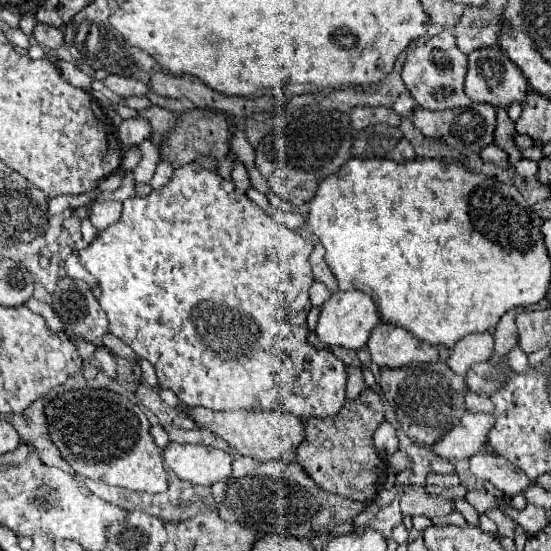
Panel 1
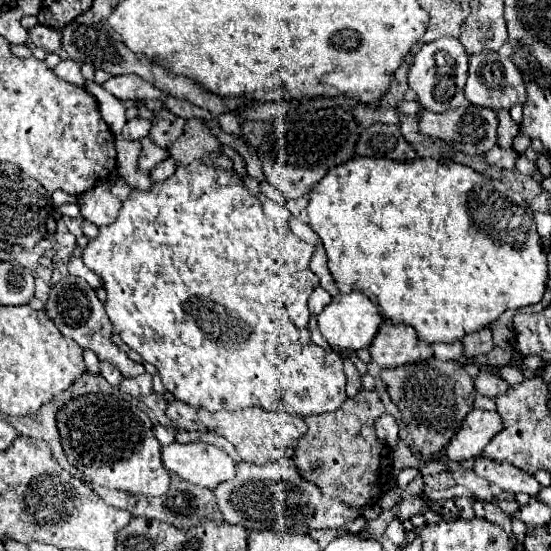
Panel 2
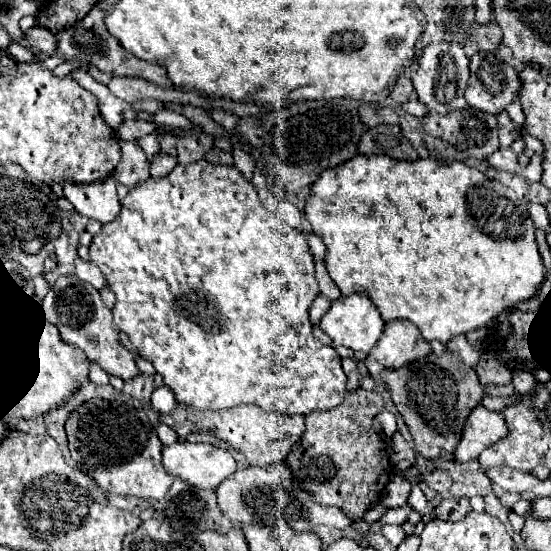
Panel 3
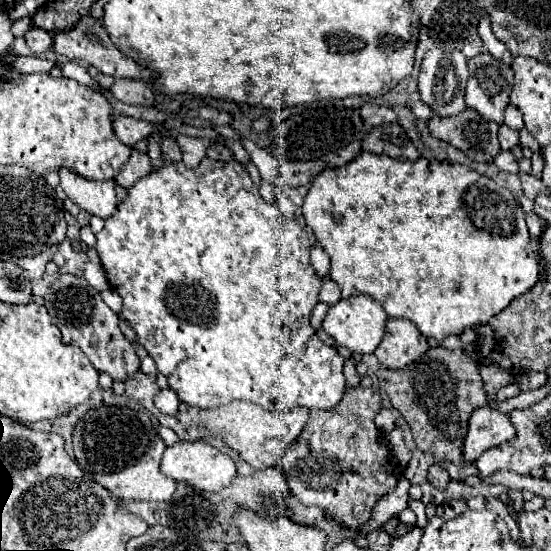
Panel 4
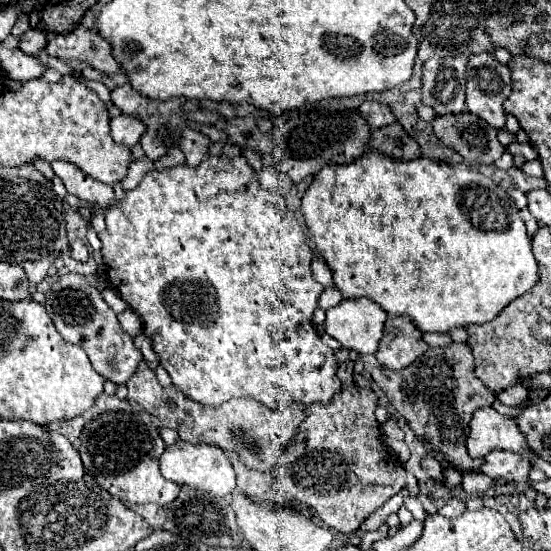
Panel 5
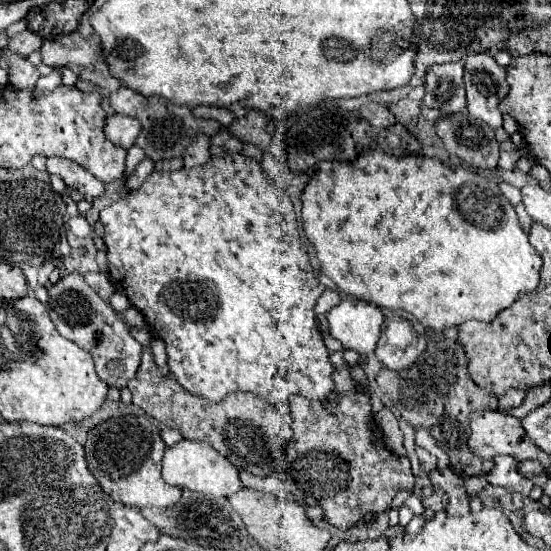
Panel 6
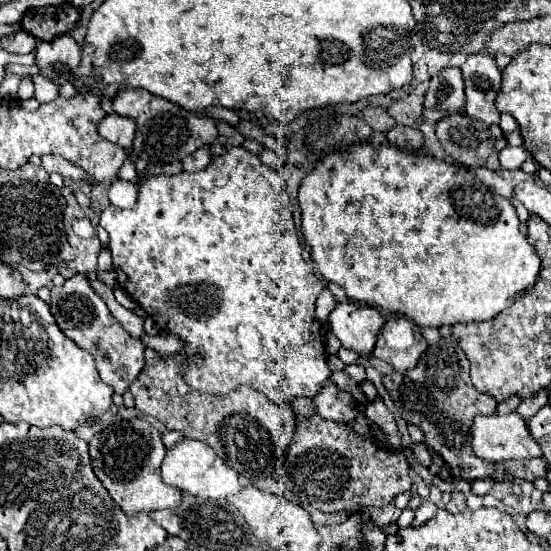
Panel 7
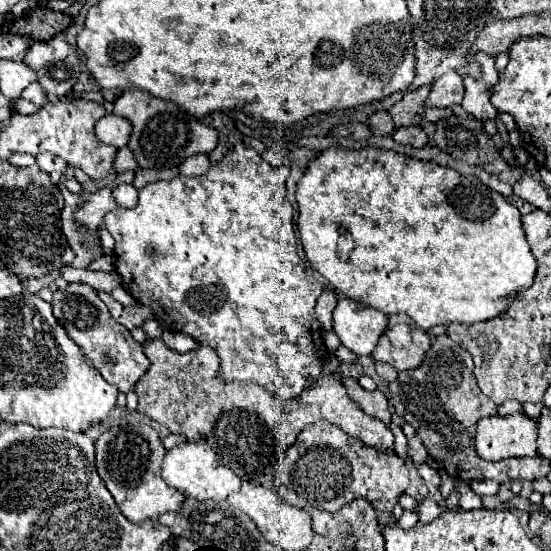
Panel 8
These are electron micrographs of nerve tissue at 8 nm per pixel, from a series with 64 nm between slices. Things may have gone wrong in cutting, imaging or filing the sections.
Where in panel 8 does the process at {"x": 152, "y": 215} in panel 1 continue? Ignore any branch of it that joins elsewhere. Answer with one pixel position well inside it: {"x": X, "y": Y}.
{"x": 227, "y": 270}

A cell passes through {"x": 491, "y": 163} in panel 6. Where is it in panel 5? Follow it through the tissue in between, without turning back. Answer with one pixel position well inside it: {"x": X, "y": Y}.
{"x": 476, "y": 140}

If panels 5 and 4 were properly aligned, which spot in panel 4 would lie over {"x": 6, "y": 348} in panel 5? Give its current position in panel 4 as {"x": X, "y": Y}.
{"x": 6, "y": 348}

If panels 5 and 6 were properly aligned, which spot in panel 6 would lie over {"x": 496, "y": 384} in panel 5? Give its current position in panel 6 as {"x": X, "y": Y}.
{"x": 496, "y": 384}

